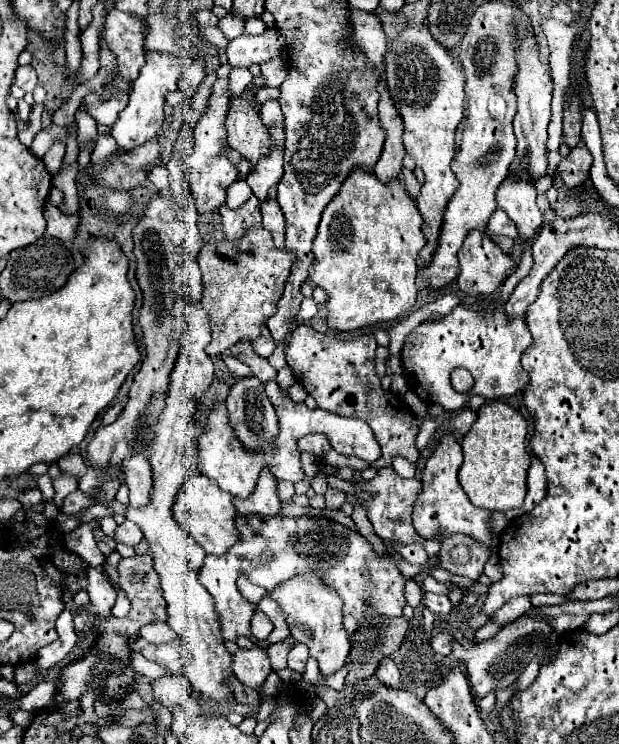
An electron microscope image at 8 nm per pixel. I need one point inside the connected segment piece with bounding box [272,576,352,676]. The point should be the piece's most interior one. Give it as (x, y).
(314, 612)

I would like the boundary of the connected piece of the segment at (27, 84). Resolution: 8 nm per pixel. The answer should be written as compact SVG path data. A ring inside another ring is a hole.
M28 64L28 66L18 66L16 68L16 74L14 74L14 82L24 88L26 92L34 92L36 88L36 72L34 68Z

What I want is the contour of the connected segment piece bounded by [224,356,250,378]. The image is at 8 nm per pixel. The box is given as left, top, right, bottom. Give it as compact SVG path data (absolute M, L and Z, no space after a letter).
M226 356L224 362L226 362L226 366L228 366L228 370L230 370L232 374L236 374L236 376L240 376L240 378L250 376L250 368L248 368L244 362L240 362L240 360L232 358L232 356Z

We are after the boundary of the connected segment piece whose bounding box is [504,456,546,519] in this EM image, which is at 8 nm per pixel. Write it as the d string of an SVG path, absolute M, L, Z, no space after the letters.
M534 456L532 466L528 470L528 494L525 496L524 504L519 509L510 509L508 512L504 512L506 518L514 519L530 512L544 496L546 496L546 474L544 474L542 462Z

